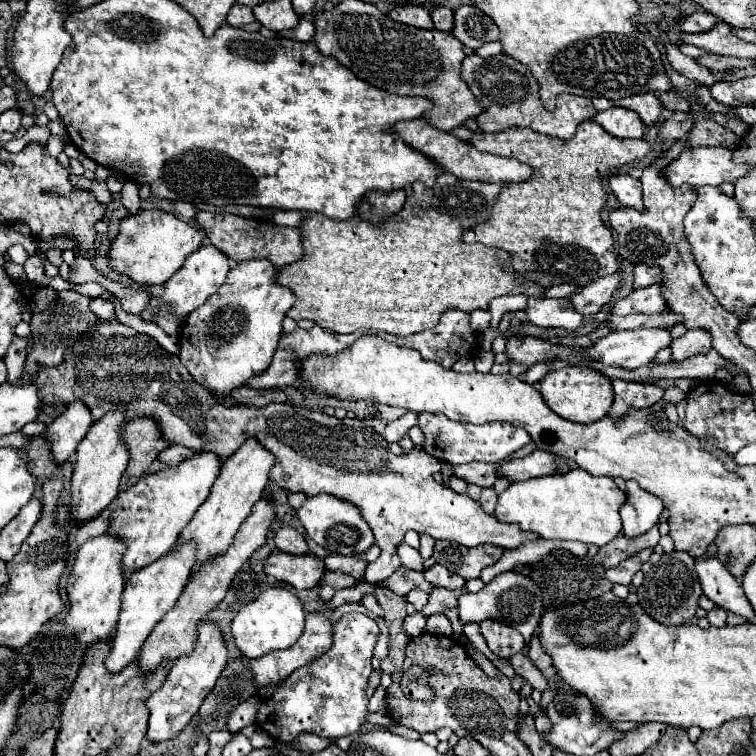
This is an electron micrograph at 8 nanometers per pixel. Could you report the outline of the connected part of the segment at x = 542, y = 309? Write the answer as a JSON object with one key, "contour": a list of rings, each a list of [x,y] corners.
{"contour":[[[529,299],[527,317],[539,327],[559,327],[567,331],[577,331],[583,327],[583,315],[575,311],[569,299]]]}

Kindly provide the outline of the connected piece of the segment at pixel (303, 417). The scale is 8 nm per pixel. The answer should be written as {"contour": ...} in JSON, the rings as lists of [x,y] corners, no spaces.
{"contour":[[[99,323],[97,331],[91,331],[67,351],[65,363],[55,369],[41,369],[35,385],[43,403],[71,403],[79,399],[91,409],[95,419],[109,409],[125,409],[129,419],[151,415],[159,421],[165,439],[193,451],[207,447],[219,451],[223,457],[231,457],[249,437],[257,437],[275,455],[269,477],[277,485],[289,491],[303,491],[309,497],[325,491],[355,503],[363,511],[363,517],[373,529],[375,545],[381,549],[379,559],[367,565],[363,583],[381,583],[399,569],[401,561],[395,549],[403,543],[403,535],[409,529],[431,535],[433,539],[457,541],[465,547],[489,543],[503,549],[517,549],[527,541],[541,539],[537,533],[519,531],[519,525],[497,521],[495,515],[487,515],[469,495],[455,493],[437,483],[433,473],[443,463],[425,451],[413,449],[407,455],[393,455],[387,441],[359,419],[337,419],[289,403],[271,403],[265,407],[227,407],[217,403],[189,375],[177,355],[167,353],[149,335],[137,333],[121,323]]]}

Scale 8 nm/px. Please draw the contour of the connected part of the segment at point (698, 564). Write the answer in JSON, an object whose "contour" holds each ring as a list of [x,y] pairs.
{"contour":[[[707,555],[695,557],[695,569],[697,569],[705,597],[709,597],[713,603],[717,603],[723,609],[743,615],[747,621],[755,619],[755,613],[747,603],[743,587],[719,563],[717,557],[707,557]]]}

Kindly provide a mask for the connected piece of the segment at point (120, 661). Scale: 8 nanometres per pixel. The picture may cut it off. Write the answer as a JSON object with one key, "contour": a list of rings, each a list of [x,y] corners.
{"contour":[[[193,541],[181,543],[175,549],[171,549],[167,555],[157,559],[155,563],[151,563],[143,569],[137,569],[129,575],[125,591],[123,591],[123,599],[121,599],[123,605],[121,605],[121,613],[119,613],[119,621],[117,621],[117,631],[113,635],[113,647],[105,661],[107,669],[111,673],[121,671],[125,665],[129,665],[131,661],[137,659],[141,645],[147,639],[147,635],[151,633],[151,629],[175,605],[183,587],[187,585],[193,565],[197,561],[195,551],[197,551],[197,543],[193,543]]]}

